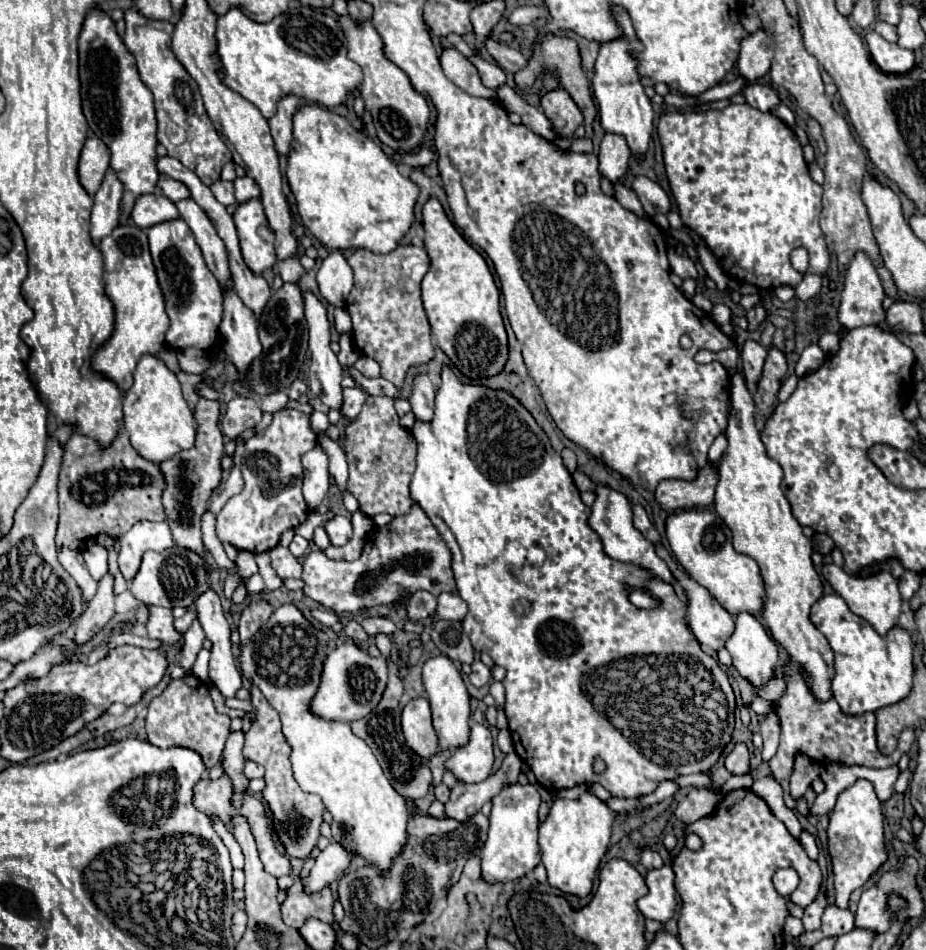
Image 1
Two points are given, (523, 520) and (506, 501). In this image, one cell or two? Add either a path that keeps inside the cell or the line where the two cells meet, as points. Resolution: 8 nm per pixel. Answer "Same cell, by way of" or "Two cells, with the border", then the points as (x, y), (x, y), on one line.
Same cell, by way of (523, 522), (508, 527), (506, 519)

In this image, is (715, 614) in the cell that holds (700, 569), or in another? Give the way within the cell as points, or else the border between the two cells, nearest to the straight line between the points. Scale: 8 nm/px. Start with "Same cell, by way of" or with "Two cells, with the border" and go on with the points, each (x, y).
Two cells, with the border (677, 561), (700, 586), (706, 588), (718, 600), (722, 608), (726, 608), (734, 616)

